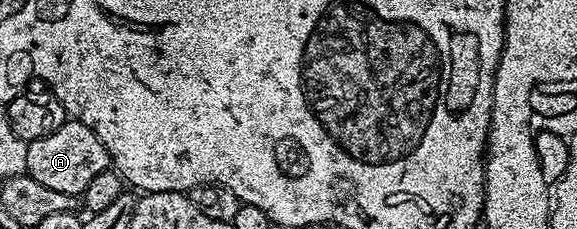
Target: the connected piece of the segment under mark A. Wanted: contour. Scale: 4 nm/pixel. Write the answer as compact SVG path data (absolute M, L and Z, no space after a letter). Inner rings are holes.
M67 120L49 136L40 136L40 140L26 143L26 173L32 176L32 180L40 180L40 184L56 192L80 196L88 188L88 183L110 165L108 152L104 144L100 144L96 132L73 120Z

